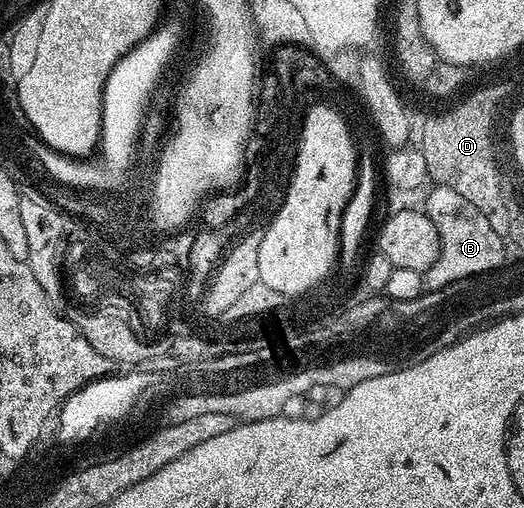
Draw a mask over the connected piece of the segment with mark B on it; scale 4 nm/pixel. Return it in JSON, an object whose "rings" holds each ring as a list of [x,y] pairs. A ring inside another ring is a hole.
{"rings":[[[441,185],[430,188],[430,196],[426,199],[424,212],[438,231],[438,256],[432,266],[424,272],[425,290],[444,291],[454,282],[468,281],[473,275],[482,275],[485,271],[494,273],[503,266],[506,251],[502,248],[503,236],[498,235],[492,225],[488,225],[488,217],[472,205],[465,197],[458,197]]]}

